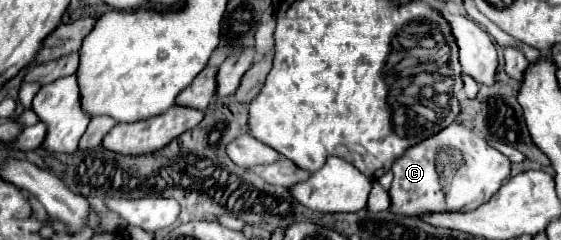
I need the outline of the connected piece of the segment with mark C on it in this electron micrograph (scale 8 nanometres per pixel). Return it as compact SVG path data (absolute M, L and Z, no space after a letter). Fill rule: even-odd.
M450 124L436 136L422 140L420 144L410 146L396 162L392 164L394 180L390 186L390 212L400 216L424 216L432 212L466 212L484 204L492 194L502 186L510 176L510 160L486 144L474 130L464 128L462 124Z

